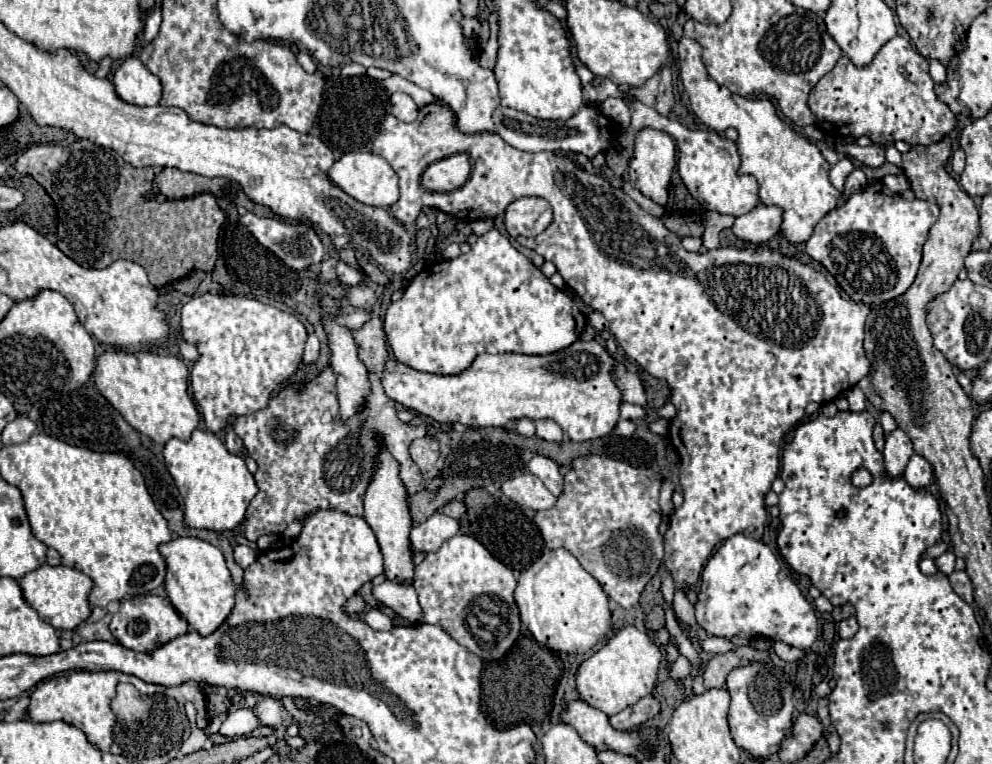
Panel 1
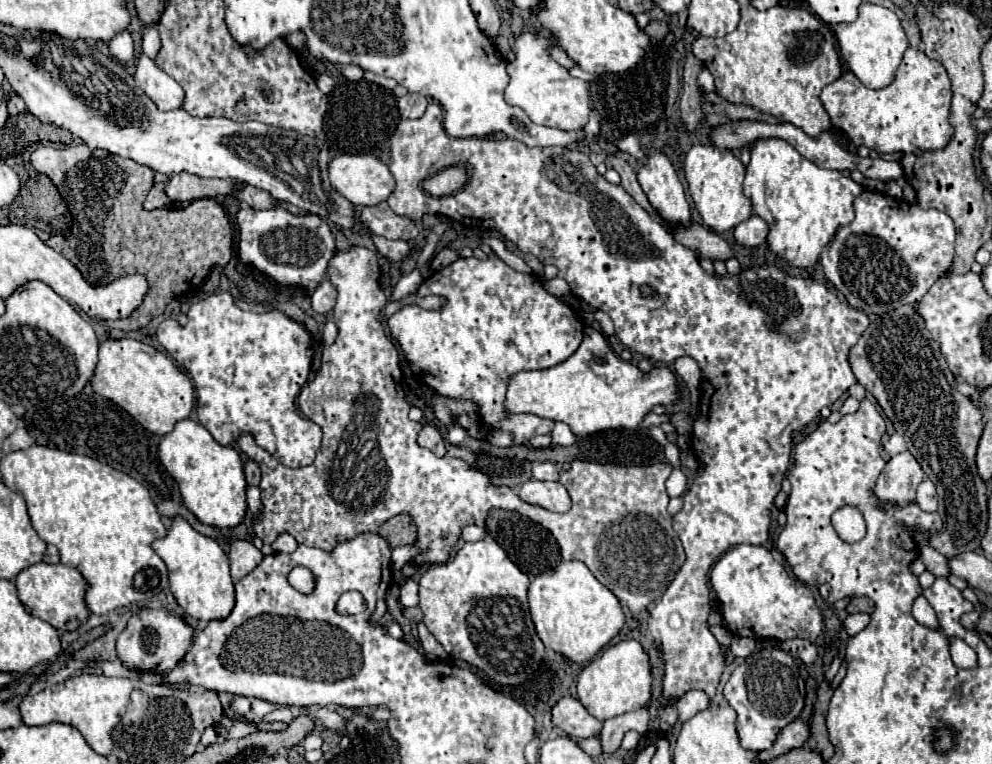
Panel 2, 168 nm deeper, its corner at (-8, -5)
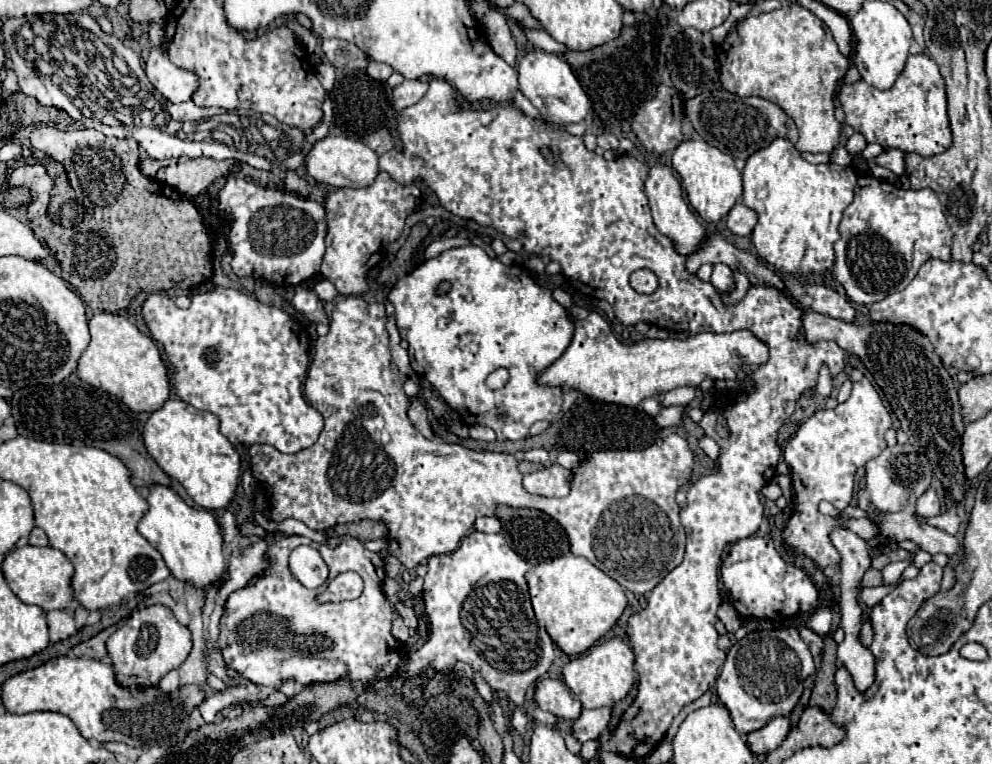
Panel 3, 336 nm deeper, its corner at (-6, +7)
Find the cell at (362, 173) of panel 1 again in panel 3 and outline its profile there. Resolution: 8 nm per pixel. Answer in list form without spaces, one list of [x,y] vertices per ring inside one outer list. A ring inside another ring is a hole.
[[[325,137],[311,149],[307,159],[307,173],[319,183],[331,187],[369,187],[379,175],[379,157],[361,141],[353,141],[347,137]]]

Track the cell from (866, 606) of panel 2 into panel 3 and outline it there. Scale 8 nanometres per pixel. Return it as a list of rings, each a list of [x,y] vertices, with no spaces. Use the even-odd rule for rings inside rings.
[[[869,569],[861,579],[861,587],[879,587],[879,585],[883,585],[883,577],[881,571],[877,569]]]

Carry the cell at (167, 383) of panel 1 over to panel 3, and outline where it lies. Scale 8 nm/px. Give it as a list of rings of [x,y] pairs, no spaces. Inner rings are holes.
[[[97,313],[89,319],[91,343],[83,351],[77,375],[81,381],[89,383],[91,387],[103,389],[119,399],[131,411],[145,411],[155,413],[159,411],[171,393],[171,381],[167,373],[167,363],[161,359],[161,351],[157,349],[155,341],[141,333],[133,323],[125,317],[111,315],[111,313]]]

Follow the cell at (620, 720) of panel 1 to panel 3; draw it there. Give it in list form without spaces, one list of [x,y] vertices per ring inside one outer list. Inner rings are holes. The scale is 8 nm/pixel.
[[[599,707],[593,711],[583,711],[575,721],[573,721],[573,735],[585,743],[591,739],[597,739],[607,727],[611,719],[611,707]]]

